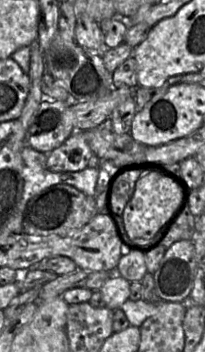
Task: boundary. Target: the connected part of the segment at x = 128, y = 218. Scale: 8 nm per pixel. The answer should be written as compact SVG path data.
M158 172L141 173L132 199L123 212L125 232L136 243L149 243L157 230L170 218L183 199L181 187L171 178Z

